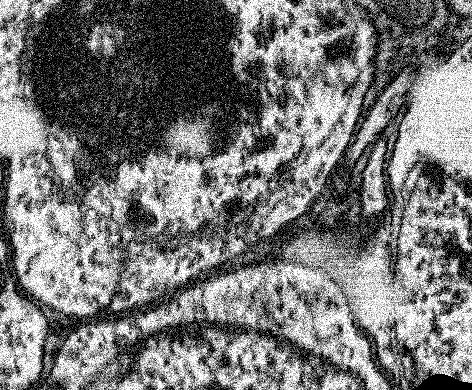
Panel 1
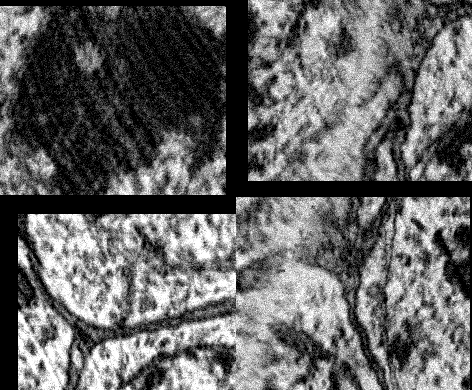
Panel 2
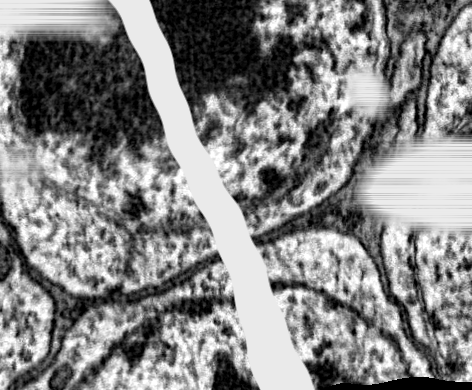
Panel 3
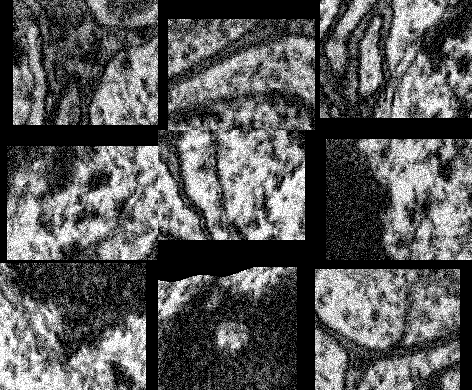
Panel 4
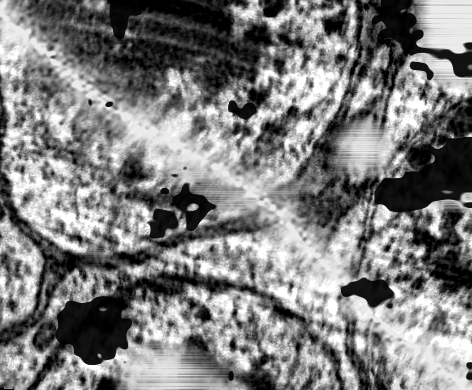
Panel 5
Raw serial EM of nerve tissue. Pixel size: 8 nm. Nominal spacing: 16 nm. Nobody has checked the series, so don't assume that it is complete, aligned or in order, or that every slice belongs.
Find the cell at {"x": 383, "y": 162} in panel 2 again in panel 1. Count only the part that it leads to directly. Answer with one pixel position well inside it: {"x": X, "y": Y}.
{"x": 373, "y": 186}

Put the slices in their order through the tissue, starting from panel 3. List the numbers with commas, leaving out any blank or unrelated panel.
3, 5, 1, 4, 2

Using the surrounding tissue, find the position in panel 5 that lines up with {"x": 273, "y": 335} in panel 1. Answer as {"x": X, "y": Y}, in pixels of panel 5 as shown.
{"x": 256, "y": 292}

